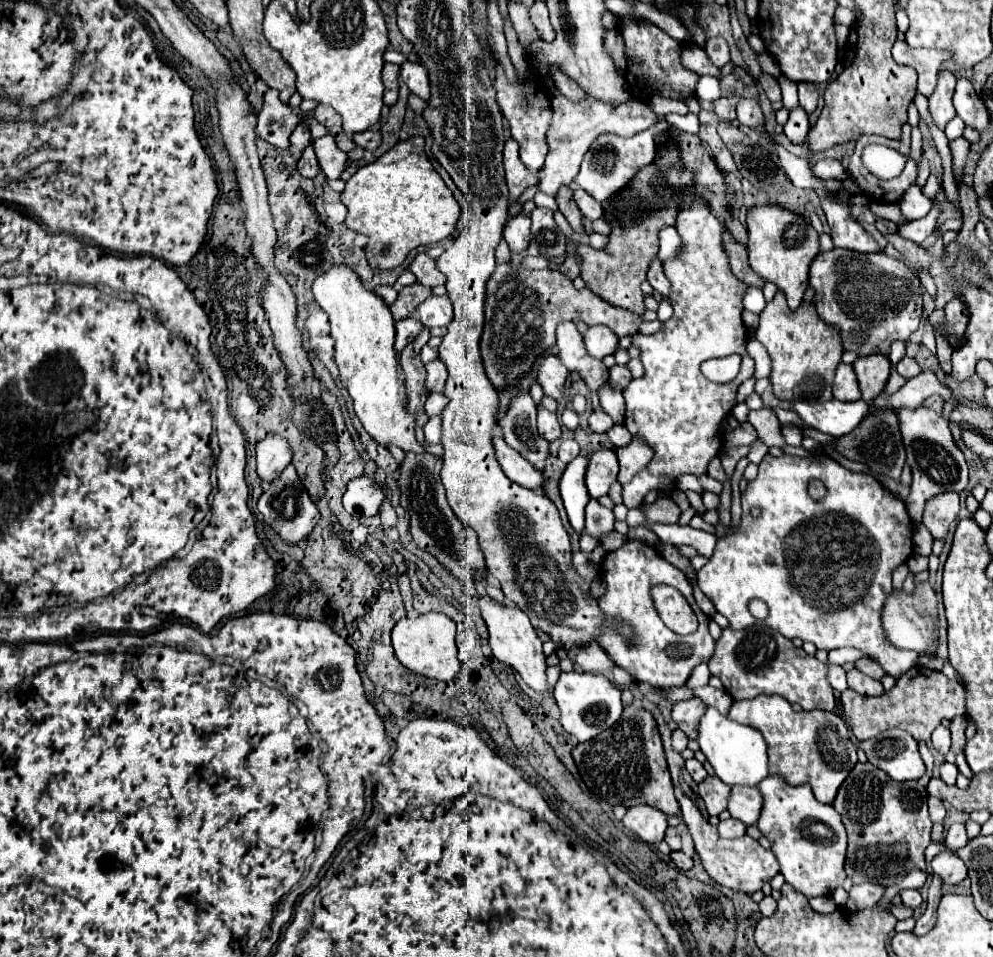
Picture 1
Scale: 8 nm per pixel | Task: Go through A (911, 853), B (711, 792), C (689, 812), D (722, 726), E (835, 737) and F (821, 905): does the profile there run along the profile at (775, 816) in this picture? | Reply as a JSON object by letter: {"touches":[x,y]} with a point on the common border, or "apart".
{"A":{"touches":[846,836]},"B":"apart","C":{"touches":[776,858]},"D":{"touches":[762,779]},"E":{"touches":[801,784]},"F":{"touches":[819,896]}}

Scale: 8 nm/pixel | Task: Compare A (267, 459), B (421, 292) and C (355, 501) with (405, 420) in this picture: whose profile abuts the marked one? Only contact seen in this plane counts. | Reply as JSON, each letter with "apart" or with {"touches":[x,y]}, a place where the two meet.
{"A":"apart","B":{"touches":[391,313]},"C":"apart"}

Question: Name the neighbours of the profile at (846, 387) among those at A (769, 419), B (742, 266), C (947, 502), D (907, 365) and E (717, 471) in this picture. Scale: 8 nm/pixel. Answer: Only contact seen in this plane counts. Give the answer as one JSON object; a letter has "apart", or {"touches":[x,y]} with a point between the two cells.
{"A":"apart","B":"apart","C":"apart","D":"apart","E":"apart"}

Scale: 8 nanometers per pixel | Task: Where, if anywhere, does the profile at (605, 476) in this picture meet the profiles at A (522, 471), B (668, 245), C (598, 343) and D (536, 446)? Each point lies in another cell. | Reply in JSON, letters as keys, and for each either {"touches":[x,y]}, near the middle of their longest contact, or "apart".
{"A":"apart","B":"apart","C":"apart","D":"apart"}

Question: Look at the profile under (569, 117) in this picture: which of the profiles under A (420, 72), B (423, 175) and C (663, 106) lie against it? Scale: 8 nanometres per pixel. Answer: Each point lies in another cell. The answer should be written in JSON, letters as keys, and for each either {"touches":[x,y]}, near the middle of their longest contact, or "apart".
{"A":"apart","B":"apart","C":{"touches":[651,109]}}

